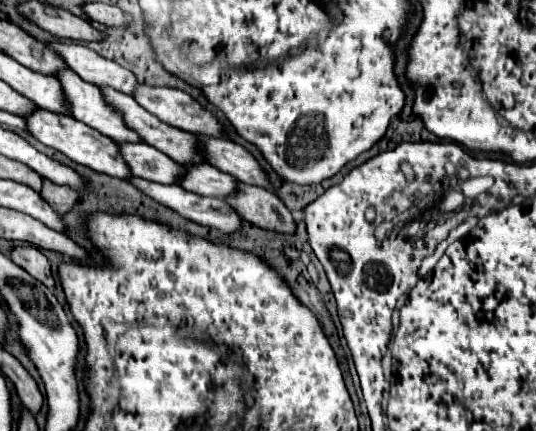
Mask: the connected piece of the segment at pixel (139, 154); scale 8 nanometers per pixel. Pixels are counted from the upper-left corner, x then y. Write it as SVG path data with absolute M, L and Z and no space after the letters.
M122 141L116 143L132 175L156 183L178 183L178 177L184 173L180 163L172 161L168 155L146 143L122 143Z

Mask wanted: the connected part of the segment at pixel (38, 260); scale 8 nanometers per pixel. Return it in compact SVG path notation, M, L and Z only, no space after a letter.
M14 245L10 249L10 259L20 265L24 271L28 271L34 279L42 281L46 287L54 287L54 277L50 273L48 259L34 247L34 245Z

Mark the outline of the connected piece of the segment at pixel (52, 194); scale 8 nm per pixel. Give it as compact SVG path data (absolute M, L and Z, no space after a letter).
M50 179L46 181L46 187L42 187L40 193L42 193L42 199L46 199L50 207L54 207L54 211L60 215L72 209L72 205L78 201L78 193L72 187L50 183Z

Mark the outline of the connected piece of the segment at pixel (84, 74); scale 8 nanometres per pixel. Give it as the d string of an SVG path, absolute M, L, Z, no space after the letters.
M50 43L50 47L54 47L54 51L62 51L62 59L66 59L66 67L70 67L74 73L78 73L88 83L110 85L128 95L132 95L138 83L132 71L126 71L124 67L112 63L110 59L100 57L86 45Z

